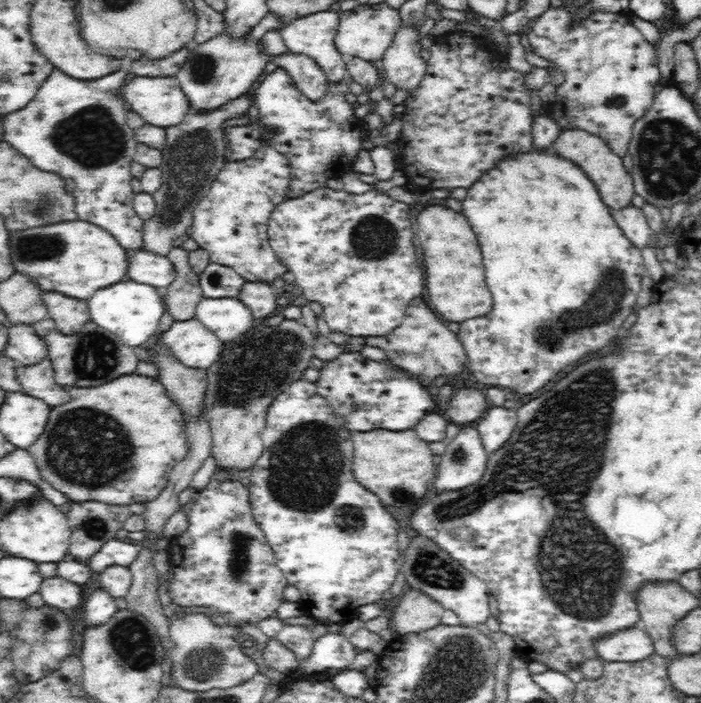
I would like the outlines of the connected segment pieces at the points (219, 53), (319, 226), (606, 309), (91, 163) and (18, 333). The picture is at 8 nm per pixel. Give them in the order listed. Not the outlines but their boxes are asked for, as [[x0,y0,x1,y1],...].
[[175,34,270,112],[267,187,424,337],[457,152,647,394],[3,68,144,253],[4,324,48,366]]

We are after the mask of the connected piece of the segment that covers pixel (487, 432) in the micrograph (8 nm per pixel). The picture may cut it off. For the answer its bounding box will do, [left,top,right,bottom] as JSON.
[473,406,517,455]

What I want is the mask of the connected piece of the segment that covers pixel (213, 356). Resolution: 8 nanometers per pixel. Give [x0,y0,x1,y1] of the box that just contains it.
[159,317,224,369]

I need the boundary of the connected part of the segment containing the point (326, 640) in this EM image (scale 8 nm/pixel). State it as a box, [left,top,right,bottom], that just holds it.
[299,632,355,673]

